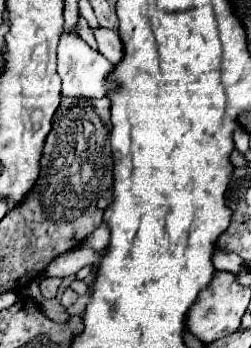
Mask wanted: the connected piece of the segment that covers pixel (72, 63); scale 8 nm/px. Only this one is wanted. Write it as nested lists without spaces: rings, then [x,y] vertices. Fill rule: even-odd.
[[[63,32],[57,48],[57,72],[63,80],[63,90],[61,90],[63,96],[103,98],[111,88],[115,88],[115,84],[107,82],[107,76],[113,72],[113,66],[109,64],[109,60],[103,54],[91,50],[79,36],[71,36],[67,32]]]

